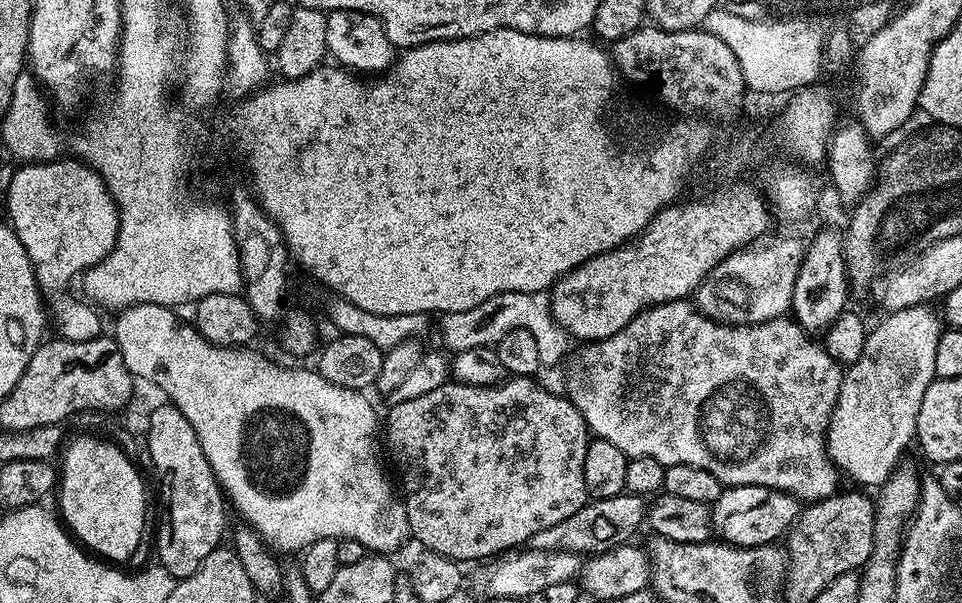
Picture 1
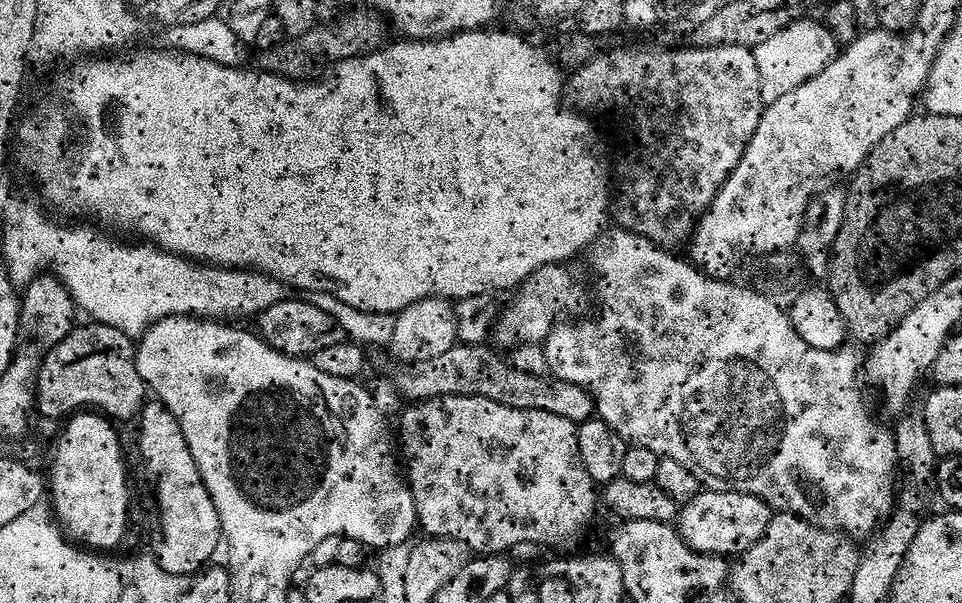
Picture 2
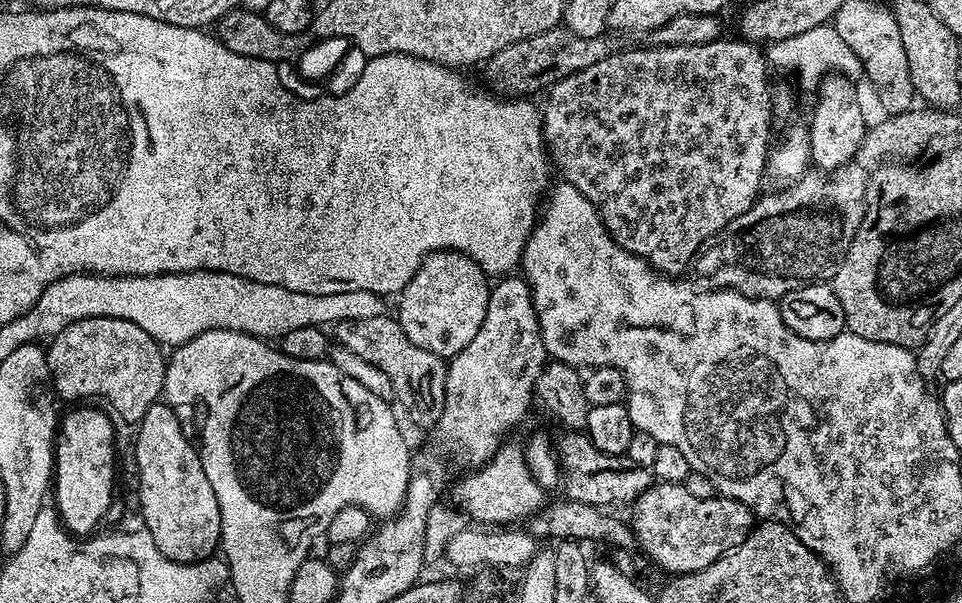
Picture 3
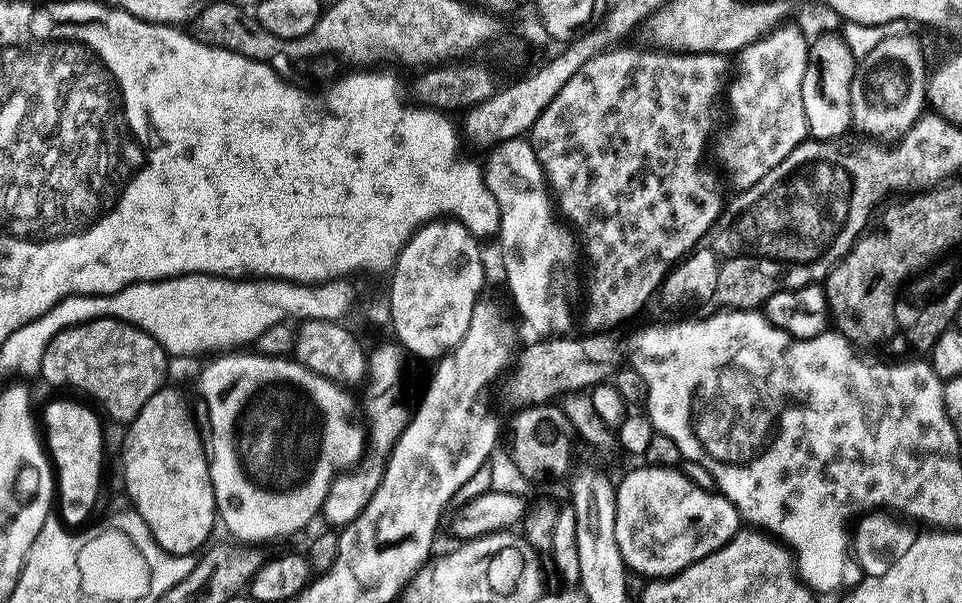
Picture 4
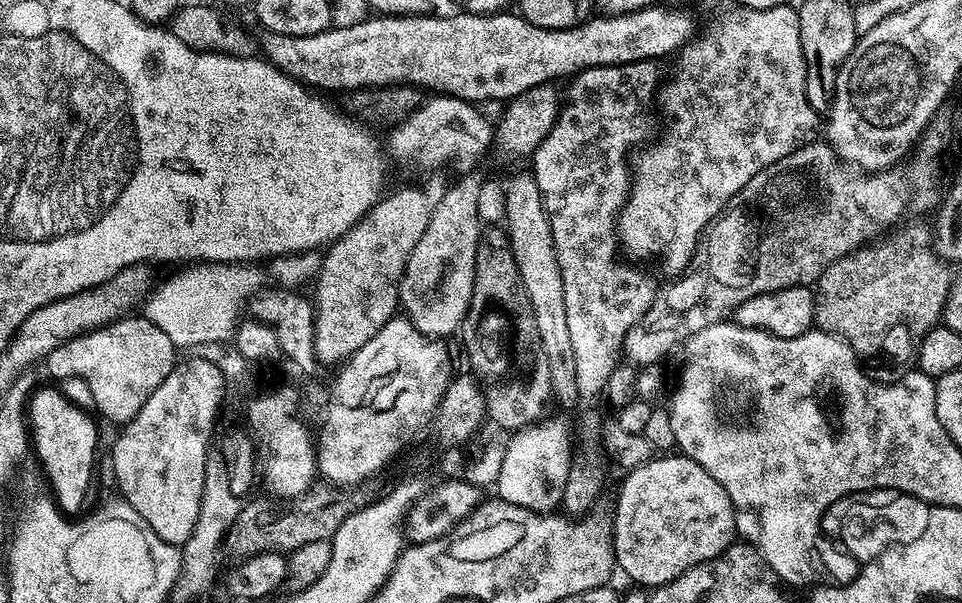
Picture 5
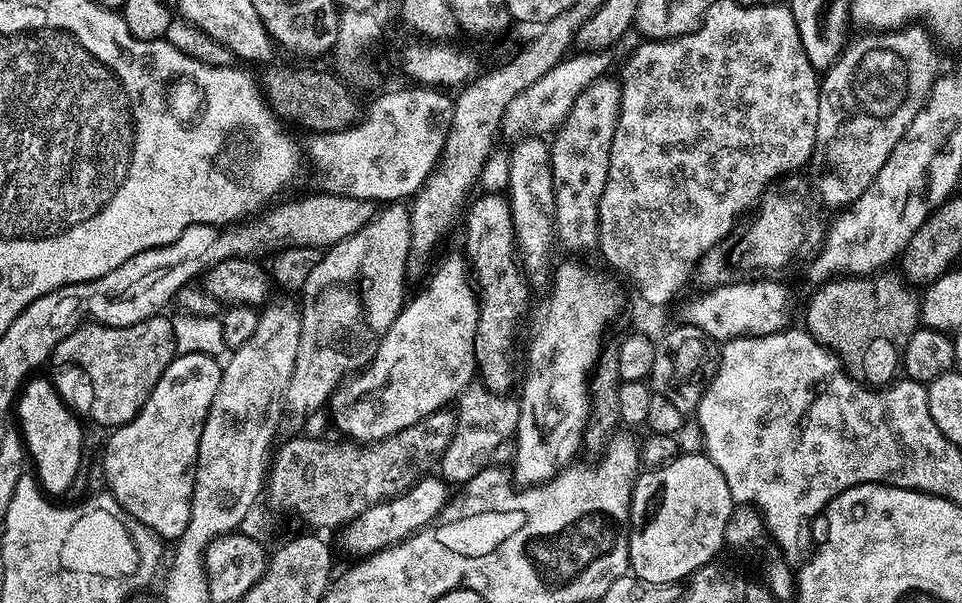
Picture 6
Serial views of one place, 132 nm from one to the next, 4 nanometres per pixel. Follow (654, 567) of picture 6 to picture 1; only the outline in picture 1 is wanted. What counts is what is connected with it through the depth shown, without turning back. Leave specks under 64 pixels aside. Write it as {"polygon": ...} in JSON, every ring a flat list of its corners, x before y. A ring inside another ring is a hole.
{"polygon":[[728,486,721,491,720,497,711,504,712,526,721,541,735,544,737,548,757,548,763,544,776,544,795,525,802,511,801,501,795,496,779,492,766,486]]}

